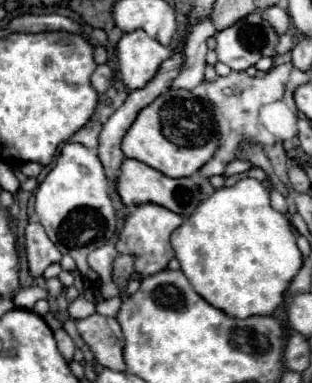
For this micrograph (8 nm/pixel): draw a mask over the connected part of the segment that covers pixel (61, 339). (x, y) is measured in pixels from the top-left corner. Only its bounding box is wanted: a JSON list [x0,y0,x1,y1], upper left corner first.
[54,329,76,363]

